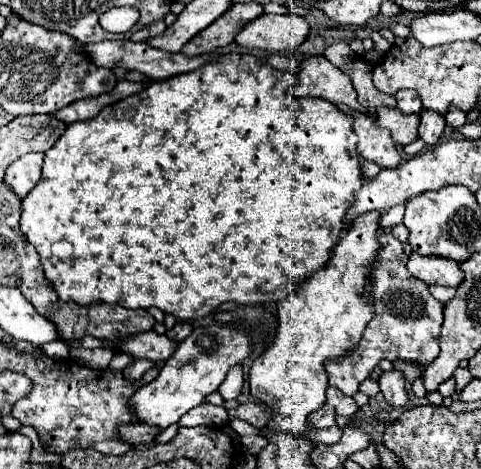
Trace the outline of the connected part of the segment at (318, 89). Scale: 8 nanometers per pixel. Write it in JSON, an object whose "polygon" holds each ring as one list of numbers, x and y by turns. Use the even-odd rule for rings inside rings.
{"polygon":[[324,55,304,57,300,61,298,81,292,87,292,95,322,97,330,103,344,103,350,109,362,111,362,107,358,107,356,91,350,77,344,75,338,67,334,67]]}

